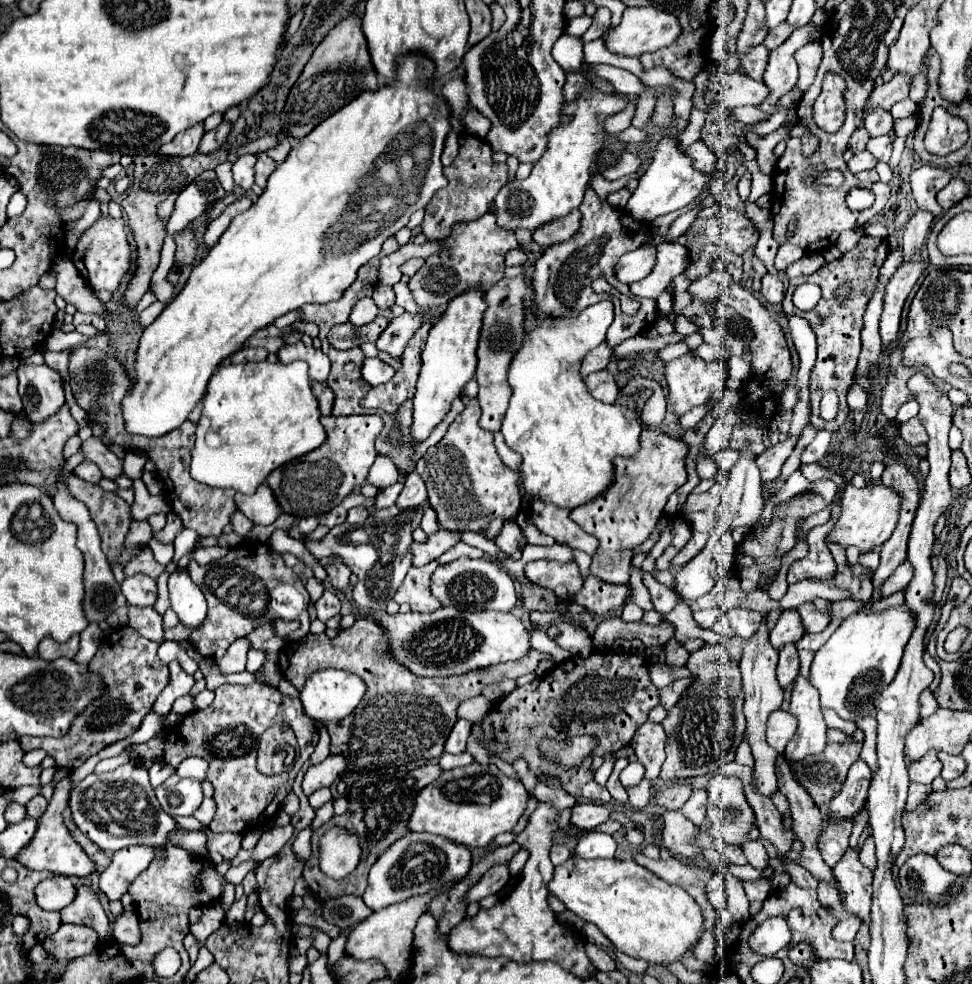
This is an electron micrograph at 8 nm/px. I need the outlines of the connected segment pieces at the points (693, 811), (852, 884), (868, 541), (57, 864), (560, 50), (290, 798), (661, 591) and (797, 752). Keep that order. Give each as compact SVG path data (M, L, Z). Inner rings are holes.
M694 790L692 796L688 798L688 802L682 806L682 814L692 820L696 826L704 826L706 822L706 800L708 800L708 794L704 790Z
M858 848L848 850L834 868L836 882L842 892L844 908L858 916L864 924L870 924L872 902L872 872L858 860Z
M852 484L846 486L842 496L842 514L834 524L832 532L828 534L828 542L840 544L844 548L856 546L860 552L870 552L882 546L894 532L898 522L900 510L900 496L882 484L870 484L864 490L854 488Z
M64 778L60 784L54 786L52 802L48 804L48 810L40 818L34 840L20 852L20 856L16 860L30 870L48 870L48 872L56 872L60 876L68 876L68 878L76 876L76 880L82 880L82 878L88 878L92 872L96 872L96 864L88 858L88 854L82 850L82 846L70 836L68 828L62 822L62 812L64 812L64 806L68 806L70 790L72 790L70 778Z
M562 34L556 40L556 46L552 48L552 56L564 70L582 70L582 62L584 62L582 40Z
M293 791L288 793L286 798L283 800L282 806L280 806L280 808L282 811L285 811L290 815L293 815L298 811L299 799Z
M648 572L643 574L643 583L649 590L654 609L664 616L680 601L678 595L671 588L659 583Z
M798 676L792 684L792 700L790 700L790 712L798 720L798 730L788 742L786 754L798 762L808 754L822 752L826 746L826 724L820 712L818 692L812 688L812 684Z

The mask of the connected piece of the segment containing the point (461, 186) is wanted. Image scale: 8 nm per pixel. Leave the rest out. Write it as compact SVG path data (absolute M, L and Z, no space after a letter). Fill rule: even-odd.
M464 132L460 134L460 152L456 160L448 168L444 168L444 176L448 178L448 186L436 192L436 196L430 200L420 226L422 234L428 240L448 238L454 224L472 222L486 214L500 188L508 182L508 166L496 164L492 160L492 148L484 138Z

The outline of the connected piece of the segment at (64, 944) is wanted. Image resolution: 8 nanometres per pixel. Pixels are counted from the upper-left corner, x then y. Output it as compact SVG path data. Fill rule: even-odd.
M62 924L58 932L44 940L44 948L56 960L74 960L78 956L86 956L92 948L96 948L98 934L92 928Z

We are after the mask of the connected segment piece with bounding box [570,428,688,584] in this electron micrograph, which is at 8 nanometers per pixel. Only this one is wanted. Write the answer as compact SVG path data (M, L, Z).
M644 428L640 434L640 452L628 458L616 456L616 476L608 492L604 492L604 496L596 496L592 504L582 504L570 512L570 518L576 524L600 540L600 548L592 556L590 566L594 576L610 584L626 584L630 580L632 548L652 534L668 496L686 482L686 456L688 444L682 438L672 438L660 430Z

